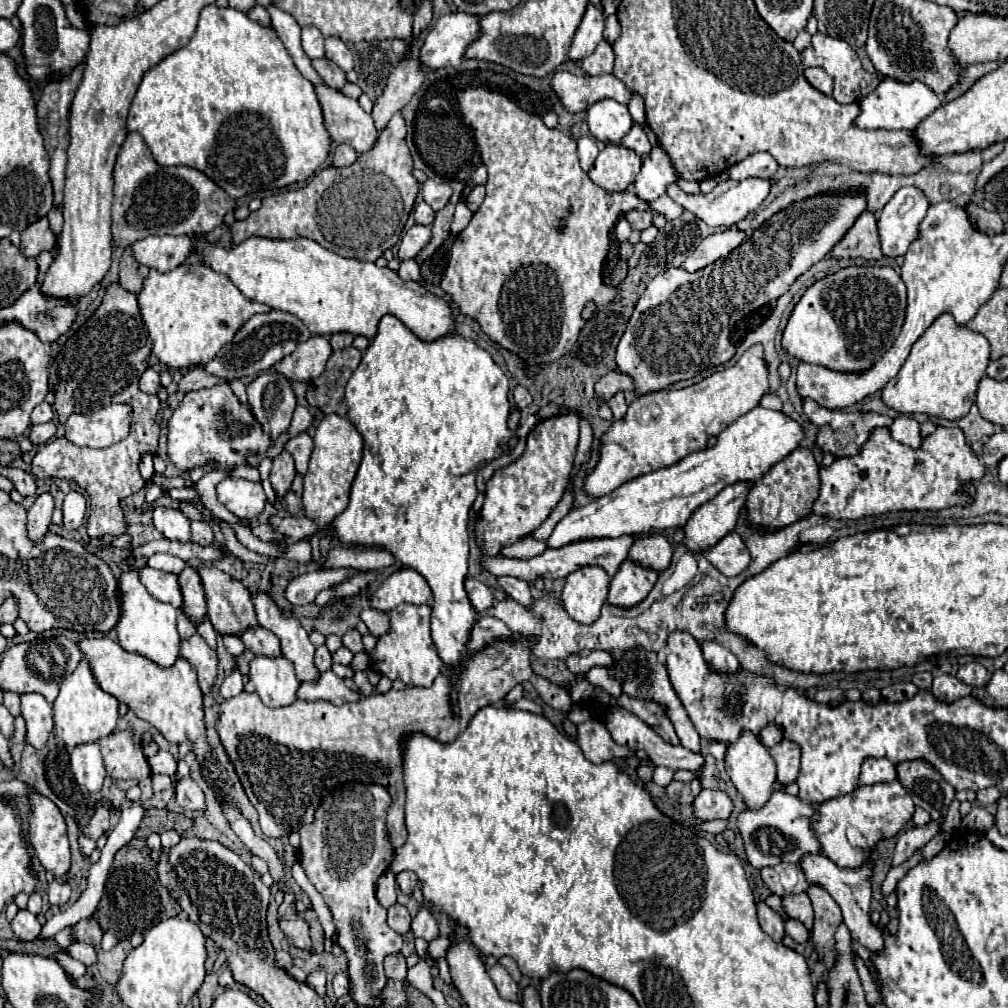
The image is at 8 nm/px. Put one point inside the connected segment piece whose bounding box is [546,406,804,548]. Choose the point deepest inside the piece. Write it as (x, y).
(748, 448)

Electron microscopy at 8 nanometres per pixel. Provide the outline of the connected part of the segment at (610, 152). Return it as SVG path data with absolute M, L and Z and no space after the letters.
M606 144L588 170L588 176L594 184L608 192L622 192L634 182L640 166L642 158L636 152L618 144Z

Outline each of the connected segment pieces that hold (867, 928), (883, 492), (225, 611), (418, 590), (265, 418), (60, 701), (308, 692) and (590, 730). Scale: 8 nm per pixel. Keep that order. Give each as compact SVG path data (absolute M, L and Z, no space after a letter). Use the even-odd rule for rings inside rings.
M804 854L800 858L800 868L802 868L808 884L822 886L838 902L838 906L842 910L842 916L844 916L844 924L852 932L852 938L858 940L870 952L882 954L882 950L884 950L884 934L882 934L882 930L876 924L870 922L870 916L868 916L870 914L870 900L872 900L872 890L870 890L870 882L868 882L870 866L866 864L862 868L850 870L850 868L836 866L824 854Z
M938 426L930 436L922 440L920 448L910 448L906 444L896 442L890 436L890 428L874 428L860 448L856 456L850 458L836 458L828 468L820 468L820 496L812 506L812 514L828 516L834 520L854 520L864 516L878 516L886 512L900 512L900 510L944 510L952 506L968 506L972 504L972 496L966 492L968 484L974 480L982 480L986 474L984 462L974 454L972 446L966 442L966 436L960 428L946 428Z
M200 566L196 572L200 574L200 580L202 580L202 586L206 592L206 602L208 602L208 618L216 632L238 636L248 626L258 626L256 612L254 612L254 606L250 600L250 592L244 588L244 584L240 580L228 576L226 572L222 572L214 566Z
M412 568L394 572L384 584L372 592L370 602L376 610L390 612L398 604L430 604L432 590L428 582Z
M268 368L248 384L248 404L252 406L252 412L264 432L276 440L290 426L296 396L290 380Z
M86 658L80 660L78 668L62 682L60 694L54 700L54 732L68 746L80 746L88 742L98 742L100 738L114 732L118 722L118 700L106 694L94 680Z
M330 670L330 672L322 672L316 678L316 682L302 682L296 692L296 698L308 702L326 700L330 704L346 704L346 702L358 702L362 694L360 690L350 690L344 684L344 680Z
M588 720L588 722L578 724L578 740L576 742L582 748L584 756L594 764L602 764L608 760L620 760L624 756L634 754L626 746L618 746L612 740L608 728L598 720Z

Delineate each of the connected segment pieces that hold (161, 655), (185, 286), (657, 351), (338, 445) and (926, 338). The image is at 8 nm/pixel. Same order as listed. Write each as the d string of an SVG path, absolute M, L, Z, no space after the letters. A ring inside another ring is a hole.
M122 564L122 574L118 576L118 584L122 590L122 600L120 600L122 616L116 626L120 646L126 652L136 652L140 656L146 656L148 660L156 662L162 668L170 668L180 658L180 636L176 630L178 610L164 602L156 602L156 598L152 598L148 590L144 590L140 578L136 578L136 570L128 568L126 564Z
M186 262L170 272L158 272L150 270L148 278L142 284L142 290L138 292L138 308L144 320L144 326L148 330L148 336L152 340L152 352L158 356L158 360L170 368L186 368L196 364L208 364L224 344L228 344L234 334L240 330L240 326L260 312L270 312L272 308L266 304L258 304L248 300L232 282L228 276L214 272L210 266L202 262Z
M832 192L804 198L770 216L726 258L720 258L694 274L686 272L684 268L670 268L654 276L646 292L640 296L634 314L628 320L626 332L616 348L616 364L620 372L634 376L636 394L664 390L668 384L688 380L704 368L714 368L728 362L734 356L734 344L730 342L730 330L734 328L734 324L742 320L748 312L752 312L754 306L766 306L772 300L780 298L800 274L804 274L810 266L828 256L864 210L864 192Z
M328 414L318 424L308 472L304 474L304 492L302 492L304 512L314 524L318 524L318 528L330 524L338 514L346 510L350 498L350 486L362 460L362 446L364 440L350 420L340 418L336 414Z
M950 312L940 314L912 346L904 366L882 388L882 400L902 414L928 414L930 418L956 420L968 414L976 388L990 362L988 340L958 324Z

